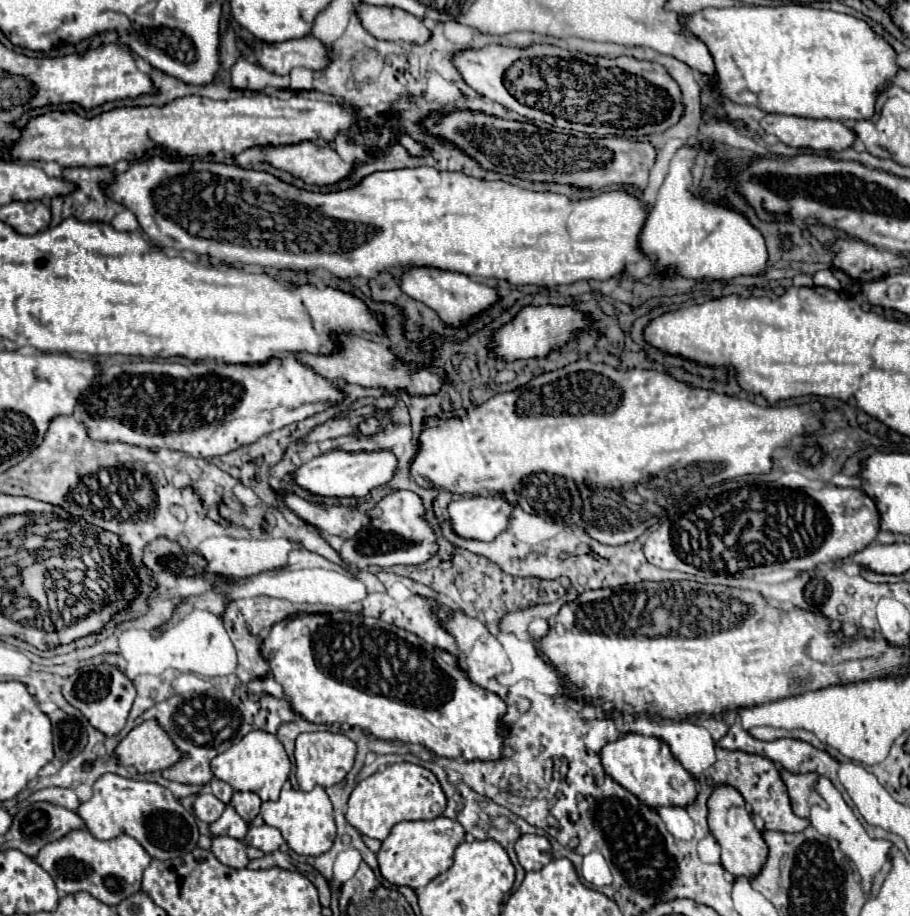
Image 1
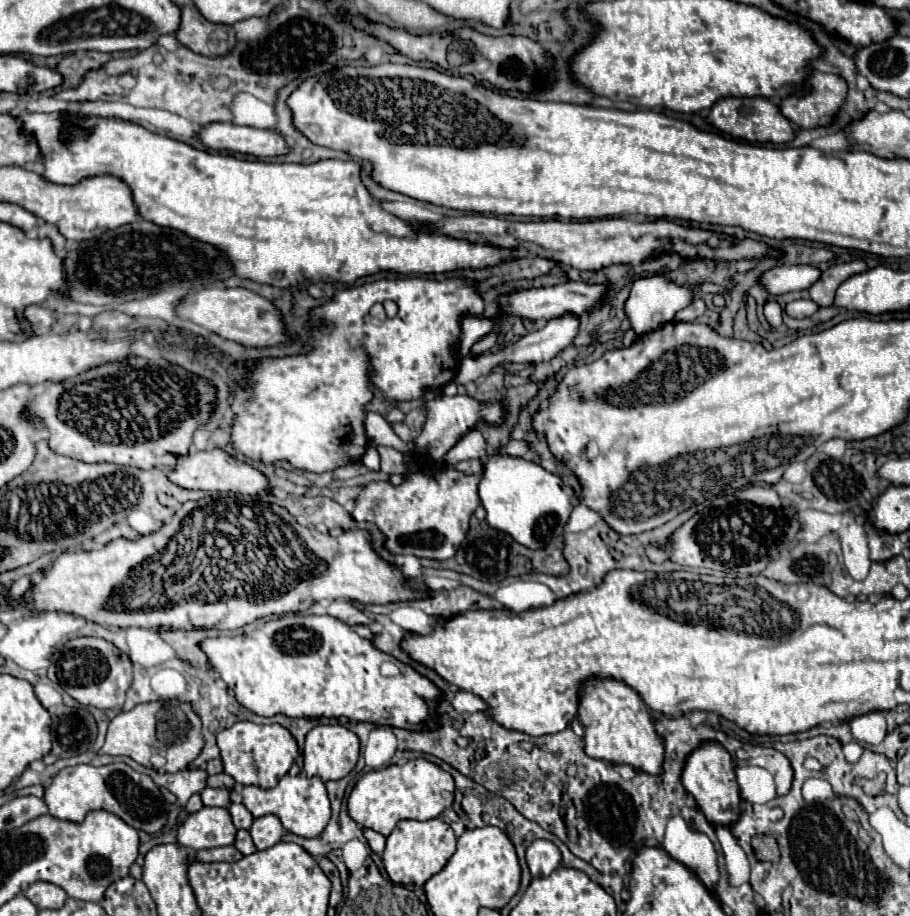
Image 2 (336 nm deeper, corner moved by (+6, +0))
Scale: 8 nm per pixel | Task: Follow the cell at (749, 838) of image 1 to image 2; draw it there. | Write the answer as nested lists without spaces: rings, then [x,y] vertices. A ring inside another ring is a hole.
[[[704,743],[696,751],[692,751],[686,759],[686,767],[682,771],[682,785],[688,793],[694,795],[698,809],[706,815],[708,823],[714,827],[730,827],[740,817],[740,789],[736,783],[734,761],[730,753],[720,743]]]

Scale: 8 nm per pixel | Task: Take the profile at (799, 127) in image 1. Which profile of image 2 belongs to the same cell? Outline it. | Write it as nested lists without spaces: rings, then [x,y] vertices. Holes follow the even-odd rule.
[[[726,97],[726,99],[720,99],[710,109],[708,121],[714,127],[718,127],[720,131],[724,131],[736,139],[750,141],[750,143],[756,143],[756,141],[758,143],[790,143],[796,135],[792,123],[780,113],[780,107],[776,103],[772,103],[770,99],[764,99],[764,97],[752,97],[752,99]]]

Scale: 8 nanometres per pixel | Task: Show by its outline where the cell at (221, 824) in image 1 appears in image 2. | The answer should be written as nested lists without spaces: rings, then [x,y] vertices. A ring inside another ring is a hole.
[[[230,803],[228,807],[230,811],[230,817],[232,817],[232,823],[236,829],[250,829],[252,825],[252,813],[248,813],[248,809],[244,805],[236,805],[236,803]]]

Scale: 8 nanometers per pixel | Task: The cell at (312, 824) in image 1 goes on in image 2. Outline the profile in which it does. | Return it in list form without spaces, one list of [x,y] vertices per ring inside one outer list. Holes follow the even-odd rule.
[[[304,772],[295,777],[284,775],[280,779],[280,783],[272,789],[260,789],[260,787],[254,787],[254,785],[244,787],[242,797],[244,797],[246,809],[254,817],[274,813],[282,821],[284,829],[298,835],[298,837],[306,837],[306,839],[318,837],[330,821],[330,801],[328,801],[324,783],[318,777],[307,777]]]

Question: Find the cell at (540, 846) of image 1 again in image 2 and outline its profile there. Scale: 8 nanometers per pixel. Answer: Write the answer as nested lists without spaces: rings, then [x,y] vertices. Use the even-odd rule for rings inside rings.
[[[540,839],[526,849],[526,863],[532,877],[546,877],[560,867],[560,851],[552,841]]]

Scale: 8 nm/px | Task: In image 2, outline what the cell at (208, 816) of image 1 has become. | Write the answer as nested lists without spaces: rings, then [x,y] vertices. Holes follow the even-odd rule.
[[[206,787],[202,793],[202,803],[206,807],[228,807],[230,805],[230,793],[226,789],[212,789],[212,787]]]

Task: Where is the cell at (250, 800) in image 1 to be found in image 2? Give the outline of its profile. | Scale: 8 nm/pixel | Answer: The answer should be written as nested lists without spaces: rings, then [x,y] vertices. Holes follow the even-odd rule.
[[[218,773],[218,775],[210,775],[208,777],[208,787],[218,787],[218,789],[232,791],[234,785],[236,785],[236,781],[230,775],[226,775],[226,773]]]

